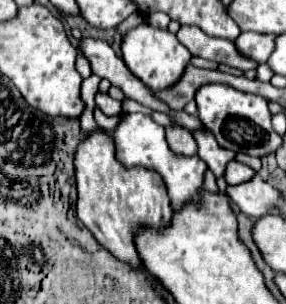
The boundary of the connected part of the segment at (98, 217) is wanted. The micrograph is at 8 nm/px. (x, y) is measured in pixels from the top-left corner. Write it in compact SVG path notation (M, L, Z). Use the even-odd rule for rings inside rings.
M95 131L81 139L75 149L75 177L77 177L77 215L95 239L111 251L117 259L129 265L141 265L133 245L133 231L141 225L163 227L171 221L173 209L169 203L167 187L161 175L145 167L125 167L115 157L115 143L107 131Z

